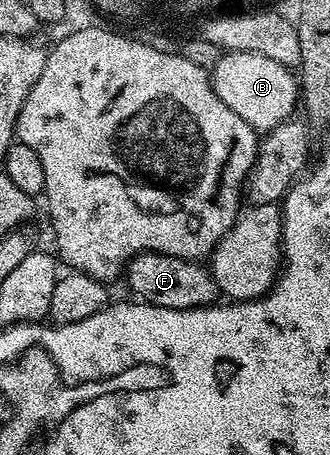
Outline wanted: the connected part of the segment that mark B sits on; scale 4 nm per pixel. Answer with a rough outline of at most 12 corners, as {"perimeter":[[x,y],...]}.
{"perimeter":[[253,51],[224,53],[215,94],[257,132],[290,119],[301,86]]}

